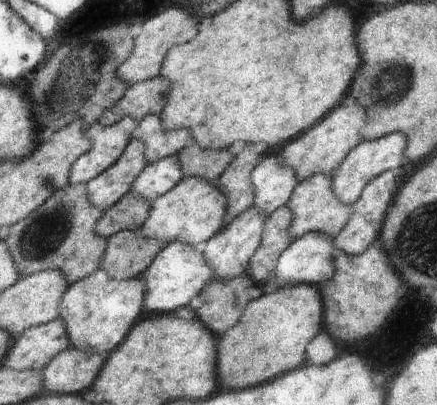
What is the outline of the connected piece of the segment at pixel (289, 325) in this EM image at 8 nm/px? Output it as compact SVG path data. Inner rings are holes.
M285 284L275 293L260 295L244 309L245 321L221 337L221 379L229 389L245 389L271 381L305 363L307 343L321 331L323 305L315 287Z

